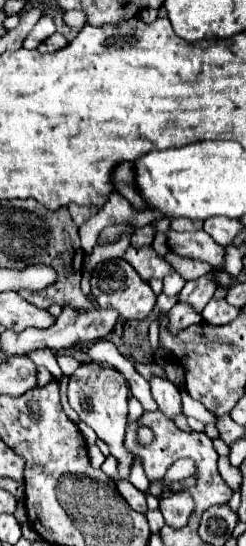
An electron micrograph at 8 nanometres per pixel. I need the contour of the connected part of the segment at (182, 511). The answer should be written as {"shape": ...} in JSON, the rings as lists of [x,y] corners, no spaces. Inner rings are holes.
{"shape":[[[180,491],[176,495],[170,495],[160,501],[160,511],[164,515],[166,525],[172,529],[182,529],[186,527],[192,511],[194,511],[194,499],[190,491]]]}

